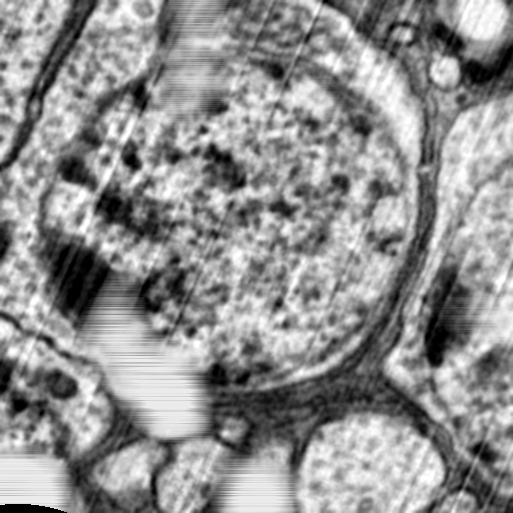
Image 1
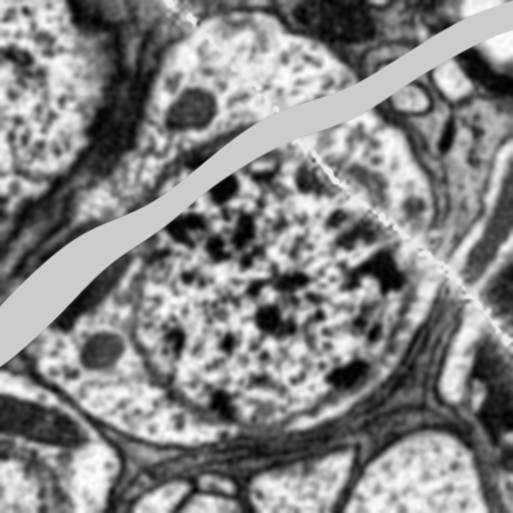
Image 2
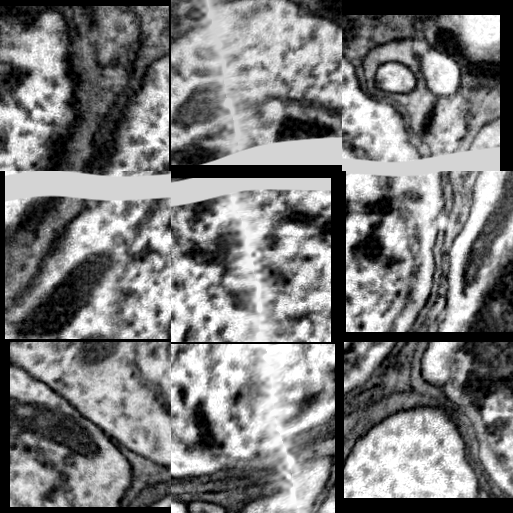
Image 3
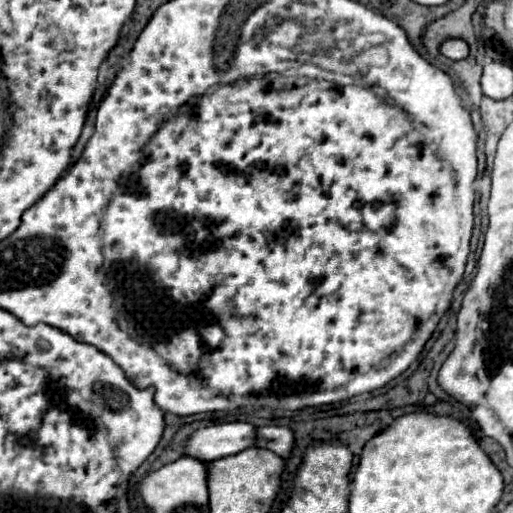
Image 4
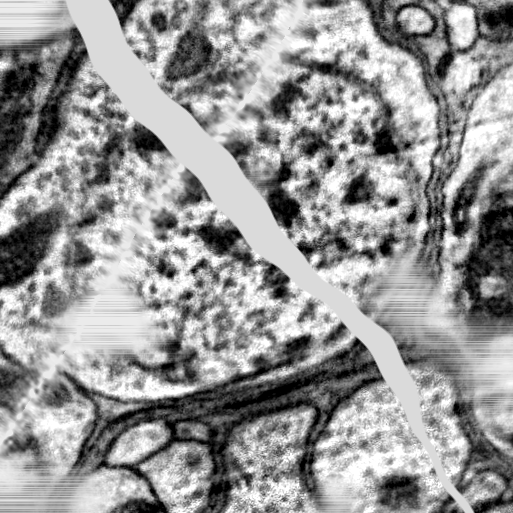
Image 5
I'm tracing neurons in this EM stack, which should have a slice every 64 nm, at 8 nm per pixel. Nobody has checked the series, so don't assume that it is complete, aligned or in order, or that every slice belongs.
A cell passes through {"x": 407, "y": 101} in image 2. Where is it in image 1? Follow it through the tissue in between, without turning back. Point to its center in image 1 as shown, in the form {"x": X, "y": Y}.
{"x": 402, "y": 34}

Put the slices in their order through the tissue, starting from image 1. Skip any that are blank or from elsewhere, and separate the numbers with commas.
1, 4, 5, 3, 2

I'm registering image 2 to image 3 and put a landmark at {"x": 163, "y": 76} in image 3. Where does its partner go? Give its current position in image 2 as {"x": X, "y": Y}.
{"x": 162, "y": 59}

